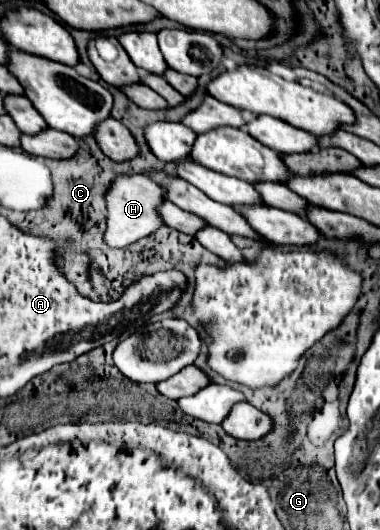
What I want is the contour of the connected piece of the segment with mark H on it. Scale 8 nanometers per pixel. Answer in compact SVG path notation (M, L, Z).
M117 176L105 196L107 202L107 232L105 242L113 248L125 248L163 226L163 218L157 212L157 206L163 204L163 188L147 176Z

